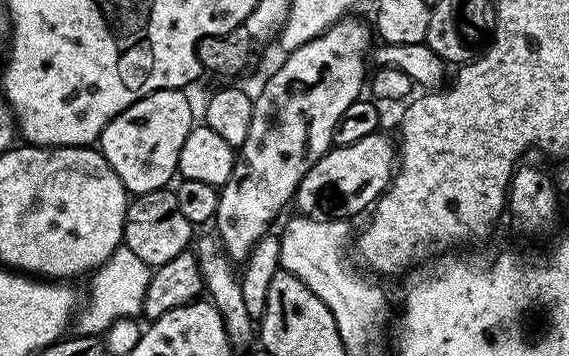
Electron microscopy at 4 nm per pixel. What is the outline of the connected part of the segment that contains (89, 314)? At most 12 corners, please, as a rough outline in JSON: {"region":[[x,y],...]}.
{"region":[[122,244],[95,270],[78,335],[142,313],[152,267]]}

